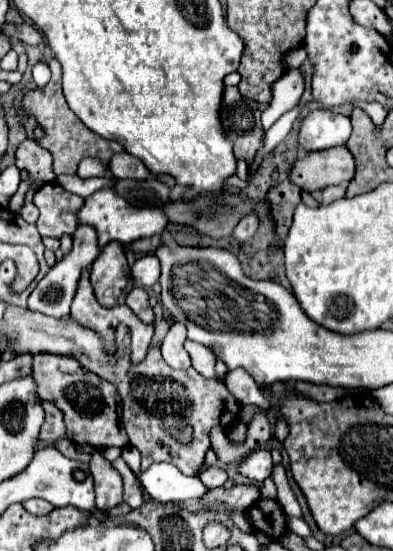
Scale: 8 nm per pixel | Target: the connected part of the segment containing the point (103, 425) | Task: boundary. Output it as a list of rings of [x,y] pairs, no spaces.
[[[52,354],[34,356],[32,374],[36,376],[40,398],[52,402],[56,408],[62,410],[68,428],[68,438],[74,444],[88,442],[96,448],[106,448],[106,446],[124,448],[128,444],[128,436],[120,422],[120,412],[122,412],[120,396],[110,382],[84,370],[74,358],[52,356]]]

